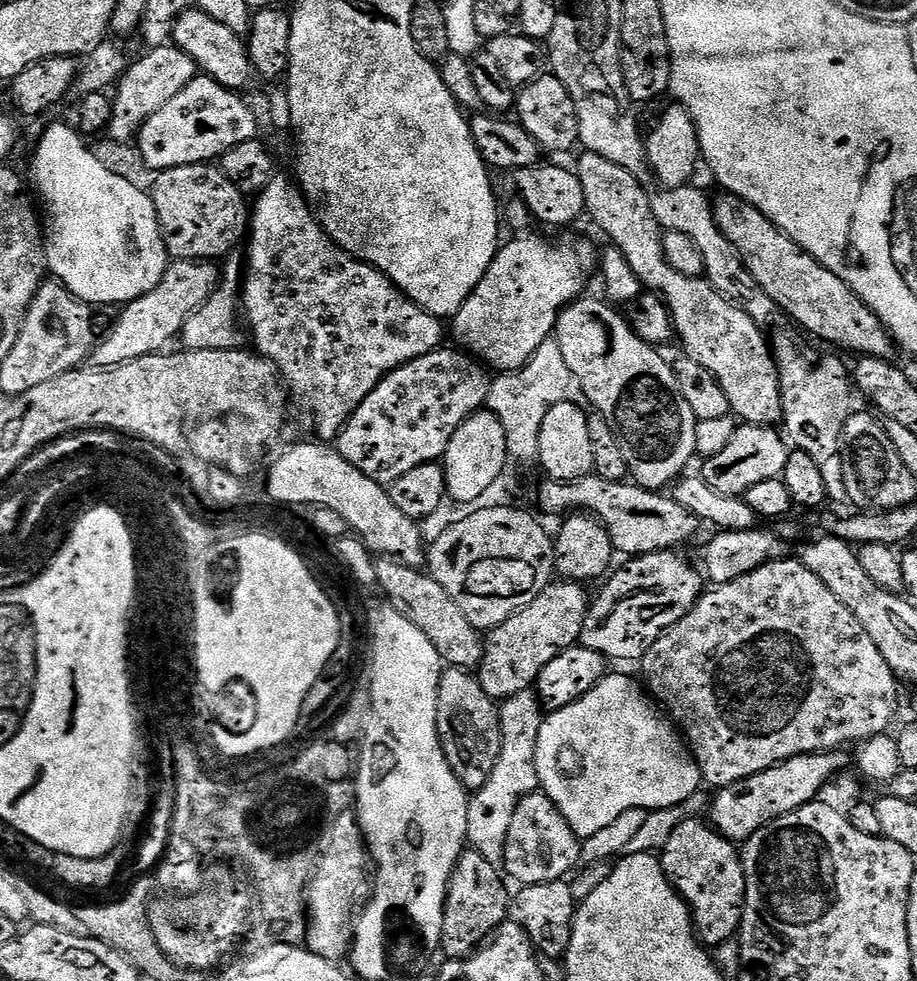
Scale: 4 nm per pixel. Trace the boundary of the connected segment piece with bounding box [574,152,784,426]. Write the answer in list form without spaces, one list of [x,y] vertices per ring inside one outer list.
[[[584,152],[581,157],[574,165],[574,171],[582,182],[582,194],[586,194],[587,215],[592,215],[593,222],[612,239],[609,240],[611,247],[622,252],[640,285],[663,299],[672,318],[675,339],[680,339],[680,344],[684,347],[683,355],[698,362],[698,366],[706,366],[706,370],[710,370],[710,374],[718,378],[722,390],[726,390],[726,398],[730,398],[731,415],[746,424],[779,425],[784,419],[784,411],[780,401],[780,379],[776,373],[776,361],[772,359],[769,337],[760,333],[760,328],[752,321],[750,313],[743,312],[739,303],[714,290],[707,278],[678,274],[678,270],[674,270],[674,266],[666,262],[664,232],[658,218],[654,218],[648,193],[634,178],[634,174],[630,174],[630,170],[622,170],[622,166],[614,166],[614,162],[606,162],[606,158],[593,152]]]

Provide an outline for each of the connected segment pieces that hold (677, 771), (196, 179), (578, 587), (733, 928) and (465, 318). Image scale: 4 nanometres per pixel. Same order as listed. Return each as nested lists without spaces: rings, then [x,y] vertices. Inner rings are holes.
[[[609,674],[601,680],[598,686],[594,686],[594,690],[587,692],[578,702],[574,702],[557,712],[548,712],[544,717],[542,726],[538,730],[536,769],[540,779],[540,788],[552,799],[554,806],[558,806],[558,810],[562,814],[562,818],[566,818],[570,830],[574,830],[574,834],[581,838],[598,834],[600,830],[605,829],[606,826],[609,826],[616,818],[621,817],[628,810],[634,810],[635,808],[643,808],[645,810],[670,808],[675,804],[686,802],[686,798],[689,798],[702,788],[700,767],[696,765],[696,759],[688,751],[687,743],[682,739],[681,733],[674,727],[673,721],[667,715],[662,714],[661,709],[653,703],[649,693],[639,683],[637,684],[628,676]]]
[[[209,162],[207,164],[191,164],[190,166],[178,166],[171,168],[165,172],[159,173],[155,177],[152,188],[150,187],[150,195],[154,202],[154,210],[156,211],[156,221],[160,227],[160,237],[164,240],[164,248],[168,252],[172,260],[203,260],[205,262],[219,261],[219,256],[224,256],[236,243],[243,241],[246,236],[246,231],[250,223],[250,208],[244,200],[246,200],[245,193],[238,190],[238,186],[234,186],[234,182],[230,182],[230,178],[226,178],[224,171],[220,169],[215,163]]]
[[[550,582],[534,602],[491,629],[483,637],[484,653],[478,665],[480,689],[497,702],[509,700],[514,694],[529,691],[538,674],[558,654],[577,647],[590,607],[590,596],[584,593],[584,588],[580,582]]]
[[[703,819],[686,820],[670,835],[670,840],[659,853],[658,859],[672,887],[688,903],[692,923],[701,945],[715,950],[722,942],[733,939],[739,933],[746,898],[746,878],[741,849],[733,841],[717,832],[711,823]]]
[[[522,234],[520,238],[516,238],[508,243],[508,241],[497,251],[495,259],[492,260],[491,266],[489,266],[486,274],[483,276],[482,281],[474,291],[471,292],[470,298],[463,304],[462,309],[456,316],[452,318],[450,324],[450,330],[454,332],[454,336],[457,340],[455,343],[462,347],[466,352],[470,353],[475,359],[478,359],[481,363],[484,363],[487,367],[491,366],[496,369],[497,373],[503,374],[505,372],[516,372],[520,369],[530,357],[535,354],[542,346],[542,342],[548,340],[555,331],[557,324],[557,318],[569,304],[578,300],[585,292],[583,292],[592,272],[595,273],[597,255],[593,248],[586,242],[580,242],[578,240],[562,240],[560,242],[548,242],[538,236],[524,236],[528,234]]]

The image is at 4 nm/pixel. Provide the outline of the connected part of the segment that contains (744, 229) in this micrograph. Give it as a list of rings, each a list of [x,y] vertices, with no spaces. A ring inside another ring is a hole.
[[[731,194],[717,195],[714,200],[716,221],[726,234],[726,238],[740,255],[744,268],[758,282],[760,292],[768,295],[786,315],[793,325],[805,328],[812,336],[856,352],[857,357],[870,356],[874,360],[892,360],[894,341],[884,323],[859,300],[826,266],[822,266],[806,250],[802,250],[766,214],[762,214],[752,204],[745,204]]]

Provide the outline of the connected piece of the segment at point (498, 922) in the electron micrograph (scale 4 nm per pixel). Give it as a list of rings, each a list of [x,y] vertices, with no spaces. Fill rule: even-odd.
[[[466,850],[458,858],[448,883],[448,893],[446,894],[444,913],[442,914],[442,926],[438,929],[440,952],[447,959],[465,960],[467,956],[479,952],[485,941],[495,937],[500,927],[509,919],[510,892],[508,896],[508,888],[504,885],[503,879],[505,880],[505,877],[502,875],[501,869],[490,866],[490,862],[486,862],[486,858],[482,858],[482,854]]]

